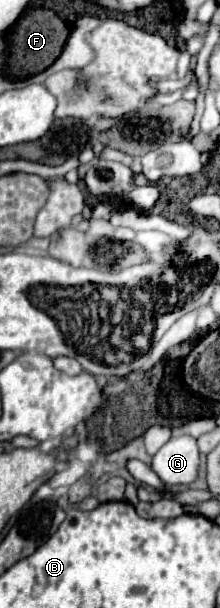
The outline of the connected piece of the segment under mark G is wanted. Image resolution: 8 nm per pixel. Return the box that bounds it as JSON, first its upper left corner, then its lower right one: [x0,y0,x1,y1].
[152,436,200,484]

